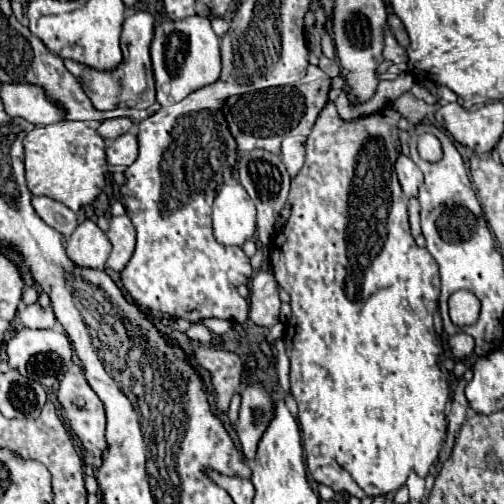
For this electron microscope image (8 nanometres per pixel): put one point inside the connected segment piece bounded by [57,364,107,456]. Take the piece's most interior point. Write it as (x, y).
(83, 411)

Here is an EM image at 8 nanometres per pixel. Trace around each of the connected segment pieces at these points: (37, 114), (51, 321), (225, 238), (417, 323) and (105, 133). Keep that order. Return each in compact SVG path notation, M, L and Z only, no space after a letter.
M3 84L1 100L9 116L25 118L31 124L55 124L63 120L63 110L47 100L43 88L33 84Z
M31 304L31 306L21 308L19 316L21 316L21 322L27 328L35 328L35 330L39 330L39 328L55 328L55 324L57 324L55 314L51 310L41 308L39 304Z
M237 182L225 184L213 202L215 240L223 246L243 246L255 234L255 204Z
M327 102L327 106L321 110L311 134L307 136L307 160L297 178L291 180L291 192L289 192L289 204L293 206L291 216L287 220L287 226L275 234L271 242L271 264L273 264L273 274L277 284L291 296L291 320L285 328L285 352L291 362L291 394L297 400L299 406L299 426L303 448L305 454L306 467L309 468L311 476L333 488L335 492L347 492L349 496L365 498L365 496L379 496L379 494L389 494L399 490L411 472L419 476L427 476L431 464L437 460L439 450L445 442L447 436L447 420L445 420L445 404L449 400L449 380L439 364L437 358L443 352L441 338L437 336L433 328L433 314L437 312L439 306L439 268L435 262L427 260L421 264L421 254L429 254L425 248L419 248L409 232L409 222L407 222L407 198L401 192L397 174L395 174L395 158L399 154L399 114L393 108L383 108L375 114L369 114L365 118L359 118L357 122L343 122L337 116L335 104Z
M113 118L113 120L101 122L97 132L99 132L101 138L113 140L113 138L119 138L121 134L125 134L125 132L131 132L131 128L133 128L133 120L129 120L129 118Z

